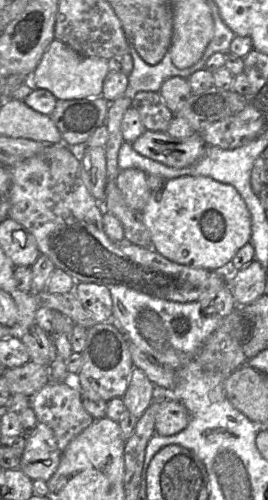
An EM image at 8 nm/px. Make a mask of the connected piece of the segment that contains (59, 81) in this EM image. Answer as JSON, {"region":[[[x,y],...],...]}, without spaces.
{"region":[[[53,39],[30,76],[30,83],[34,88],[48,90],[57,100],[99,97],[108,72],[108,60],[85,57],[63,42]]]}

